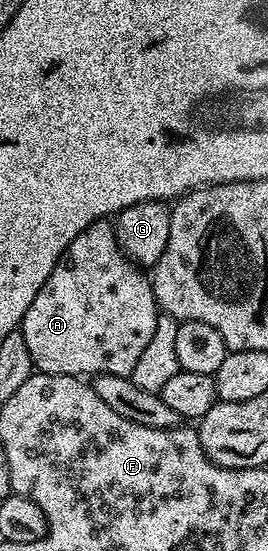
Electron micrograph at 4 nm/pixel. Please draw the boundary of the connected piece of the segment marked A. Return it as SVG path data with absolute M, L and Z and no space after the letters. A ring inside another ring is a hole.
M108 220L96 221L95 224L88 225L82 233L75 235L75 239L71 239L71 243L65 249L64 257L57 262L51 275L47 275L47 283L43 283L43 287L39 287L39 295L35 295L31 307L27 307L19 326L23 338L26 339L27 350L29 350L33 360L34 370L38 373L62 373L68 377L81 377L86 375L85 373L89 373L88 375L106 373L120 377L129 377L133 374L135 359L139 359L139 355L143 355L143 351L147 348L147 343L151 340L151 334L155 331L155 323L159 316L157 296L153 293L150 278L146 274L144 277L141 273L144 272L138 266L125 260L125 252L119 247L114 226Z

